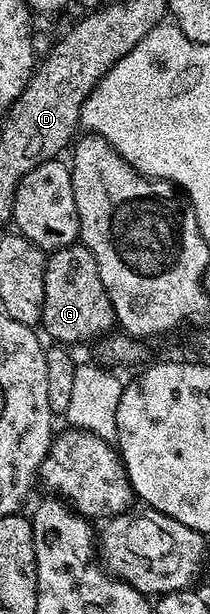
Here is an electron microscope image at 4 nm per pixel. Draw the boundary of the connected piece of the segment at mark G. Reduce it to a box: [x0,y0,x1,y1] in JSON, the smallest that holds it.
[41,244,115,344]

